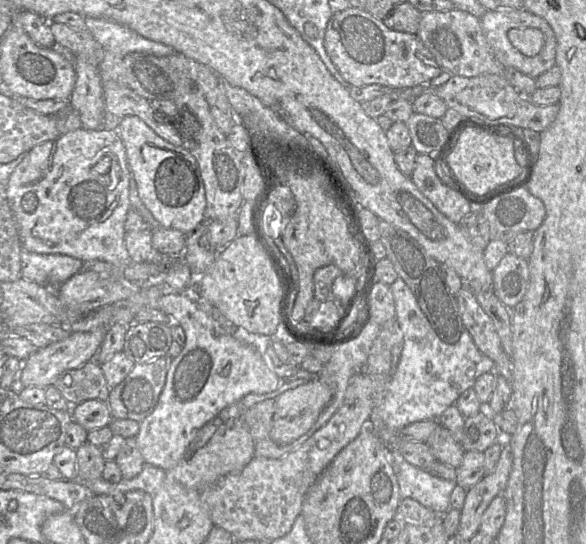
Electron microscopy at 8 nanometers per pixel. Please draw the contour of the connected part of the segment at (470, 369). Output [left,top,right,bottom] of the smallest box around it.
[382,276,494,430]

